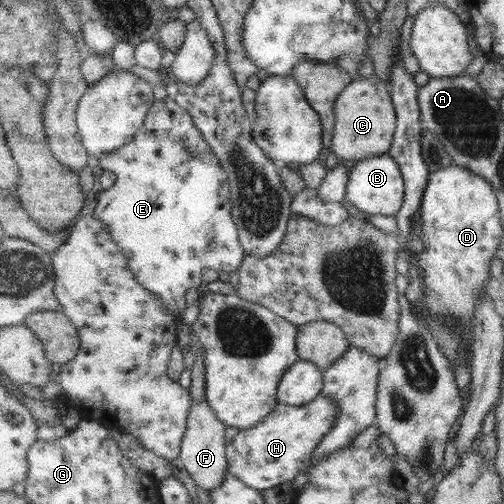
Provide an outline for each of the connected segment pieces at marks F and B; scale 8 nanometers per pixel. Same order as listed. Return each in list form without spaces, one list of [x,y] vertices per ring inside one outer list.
[[[205,401],[192,402],[188,416],[188,429],[185,431],[180,460],[195,484],[210,494],[224,483],[228,473],[228,455],[226,454],[226,430],[228,427],[220,418],[212,406]]]
[[[388,154],[357,161],[357,164],[349,170],[346,200],[359,211],[395,217],[404,204],[405,193],[406,185],[400,163]]]

